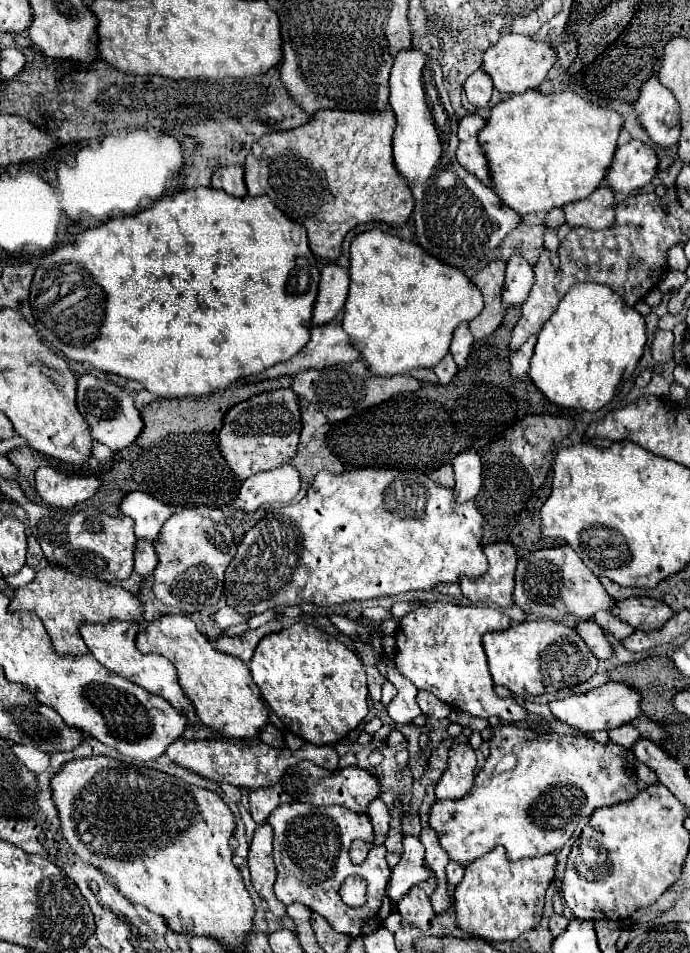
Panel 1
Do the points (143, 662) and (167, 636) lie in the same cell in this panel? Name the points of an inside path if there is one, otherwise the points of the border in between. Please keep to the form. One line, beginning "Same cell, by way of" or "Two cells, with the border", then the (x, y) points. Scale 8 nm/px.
Two cells, with the border (143, 625), (135, 638), (136, 647), (142, 653), (157, 653), (172, 662), (172, 665), (176, 668), (177, 682), (180, 684), (185, 698)

